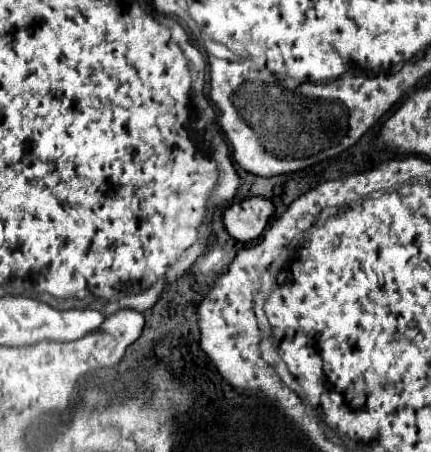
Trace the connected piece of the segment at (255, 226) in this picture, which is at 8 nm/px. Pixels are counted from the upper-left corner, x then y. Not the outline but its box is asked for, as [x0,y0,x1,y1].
[222,197,274,243]

